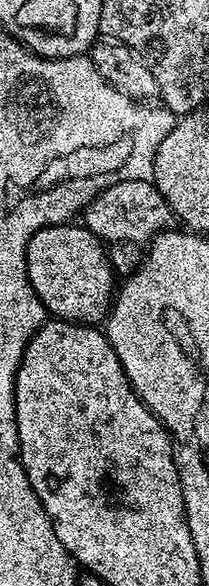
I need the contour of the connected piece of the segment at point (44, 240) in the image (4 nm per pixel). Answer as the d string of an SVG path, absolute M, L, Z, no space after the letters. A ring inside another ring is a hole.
M69 222L38 230L28 243L26 270L28 281L34 286L38 298L44 303L45 313L51 314L57 320L71 320L73 324L96 326L107 321L114 299L114 284L112 288L114 273L108 261L105 241L99 240L88 228L76 222Z

